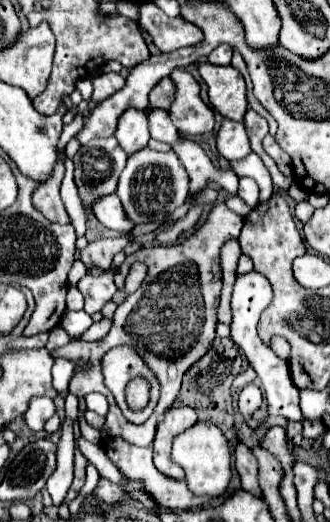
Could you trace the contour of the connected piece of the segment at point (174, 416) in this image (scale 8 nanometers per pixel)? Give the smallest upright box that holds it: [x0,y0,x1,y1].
[153,408,197,480]

